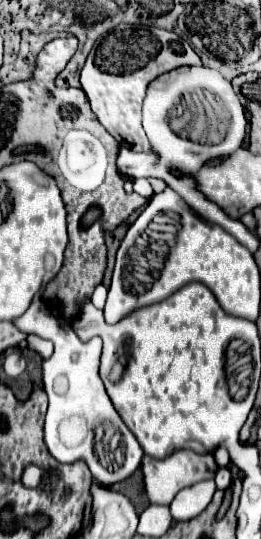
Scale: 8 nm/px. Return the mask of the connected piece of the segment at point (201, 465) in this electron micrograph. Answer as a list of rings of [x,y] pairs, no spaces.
[[[179,449],[179,451],[175,451],[173,455],[165,457],[165,459],[153,459],[153,457],[145,455],[143,461],[141,461],[145,493],[147,493],[149,501],[157,503],[157,505],[169,505],[175,499],[175,495],[187,485],[195,485],[195,483],[205,481],[205,479],[213,479],[217,469],[219,467],[217,467],[211,453],[199,455],[199,453],[191,451],[191,449]]]

